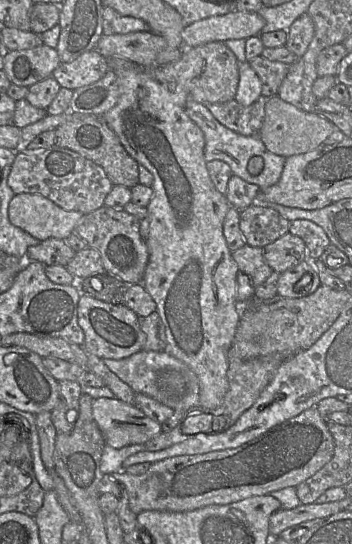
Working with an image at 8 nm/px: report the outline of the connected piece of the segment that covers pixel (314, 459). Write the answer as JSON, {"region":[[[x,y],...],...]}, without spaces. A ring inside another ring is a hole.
{"region":[[[311,407],[237,448],[166,458],[151,463],[142,475],[131,475],[123,469],[109,476],[124,486],[129,508],[136,515],[148,510],[193,511],[267,495],[298,486],[332,459],[335,443],[326,421],[327,417]]]}

